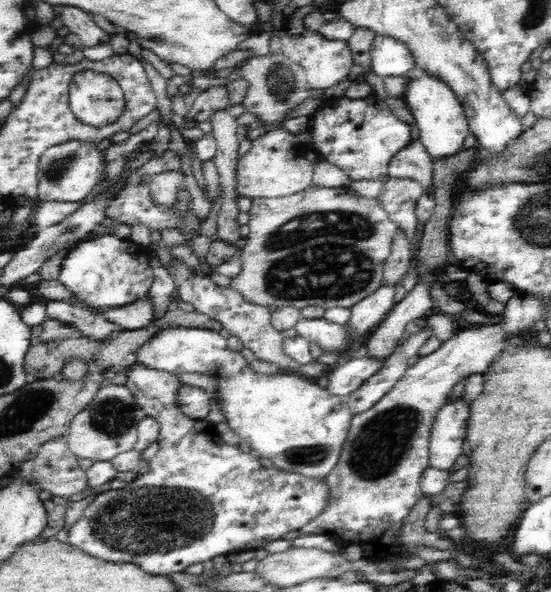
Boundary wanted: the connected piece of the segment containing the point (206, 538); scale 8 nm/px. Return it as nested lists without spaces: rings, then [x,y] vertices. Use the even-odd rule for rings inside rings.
[[[136,363],[126,368],[120,368],[128,375],[126,386],[132,391],[136,403],[144,409],[148,416],[156,419],[160,423],[159,437],[157,440],[159,450],[154,455],[155,458],[149,462],[149,471],[147,473],[137,475],[132,481],[115,485],[112,489],[102,492],[92,500],[83,510],[79,519],[69,529],[66,542],[74,548],[93,556],[94,558],[105,560],[106,562],[132,563],[138,565],[144,572],[154,576],[168,575],[170,572],[184,572],[188,566],[198,564],[198,562],[206,562],[212,560],[215,556],[226,555],[230,552],[240,552],[246,550],[263,549],[268,542],[272,540],[282,539],[282,536],[292,530],[299,530],[307,522],[315,519],[327,507],[327,502],[331,498],[331,488],[326,480],[316,480],[315,477],[302,476],[298,472],[284,472],[283,469],[278,470],[256,460],[254,456],[242,452],[238,446],[227,444],[217,434],[216,426],[212,426],[210,422],[186,417],[184,411],[178,405],[178,388],[183,384],[178,381],[177,373],[161,371],[146,368],[143,364]]]

